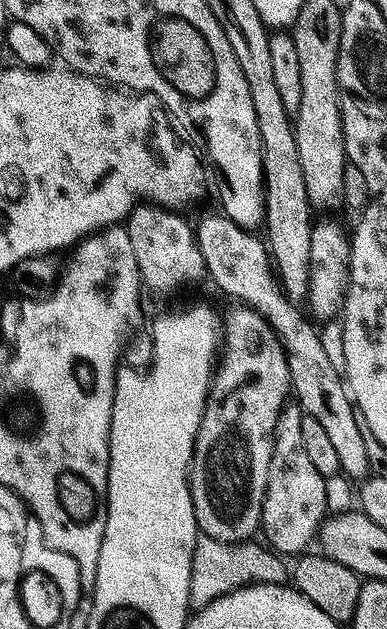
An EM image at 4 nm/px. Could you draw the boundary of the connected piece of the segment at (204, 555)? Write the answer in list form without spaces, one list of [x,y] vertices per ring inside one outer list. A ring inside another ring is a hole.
[[[205,537],[199,538],[198,547],[194,550],[190,586],[190,606],[195,612],[203,611],[220,597],[245,587],[252,587],[259,583],[281,587],[287,582],[287,560],[271,550],[269,546],[257,547],[256,544],[257,542],[251,541],[241,545],[231,545]]]

